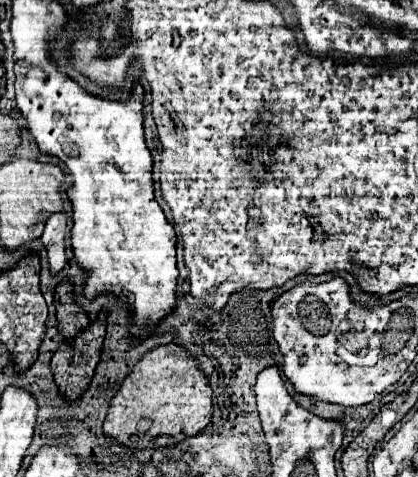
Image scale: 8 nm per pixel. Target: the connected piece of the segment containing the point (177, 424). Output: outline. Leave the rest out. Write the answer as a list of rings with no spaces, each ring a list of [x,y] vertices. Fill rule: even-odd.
[[[175,344],[159,346],[147,352],[133,372],[123,382],[121,390],[111,400],[107,418],[103,422],[103,434],[113,438],[115,442],[131,448],[131,450],[151,450],[151,448],[167,448],[183,442],[189,436],[197,436],[211,422],[211,386],[203,372],[199,372],[197,362],[189,356],[187,350]]]

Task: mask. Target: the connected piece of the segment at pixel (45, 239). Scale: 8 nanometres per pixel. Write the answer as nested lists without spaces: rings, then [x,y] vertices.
[[[63,212],[53,214],[45,224],[45,232],[41,236],[41,242],[47,248],[51,274],[57,274],[65,266],[65,224],[67,220]]]

